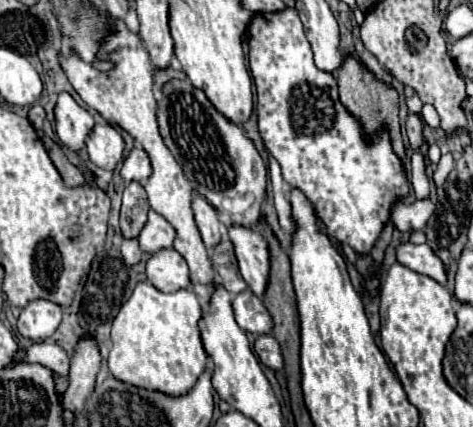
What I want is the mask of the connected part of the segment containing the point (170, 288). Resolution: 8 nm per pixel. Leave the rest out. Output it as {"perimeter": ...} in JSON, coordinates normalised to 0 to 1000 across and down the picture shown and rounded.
{"perimeter":[[[340,583],[311,611],[311,653],[345,686],[366,686],[400,672],[395,611],[370,583]]]}

